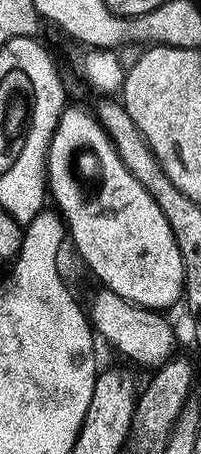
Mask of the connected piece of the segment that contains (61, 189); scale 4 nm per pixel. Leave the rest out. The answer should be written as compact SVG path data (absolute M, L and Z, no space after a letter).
M66 106L61 112L55 133L49 142L49 154L45 161L47 191L57 204L65 221L68 238L73 239L81 259L102 279L106 288L113 290L120 298L139 306L166 309L176 299L185 294L185 270L179 245L167 225L167 217L159 213L159 205L151 201L151 193L135 181L135 177L123 165L115 145L98 121L92 110L84 111L81 107Z

